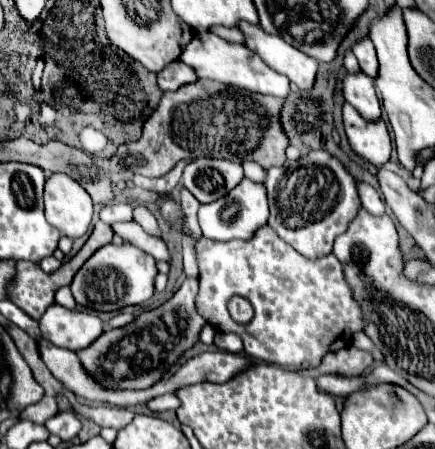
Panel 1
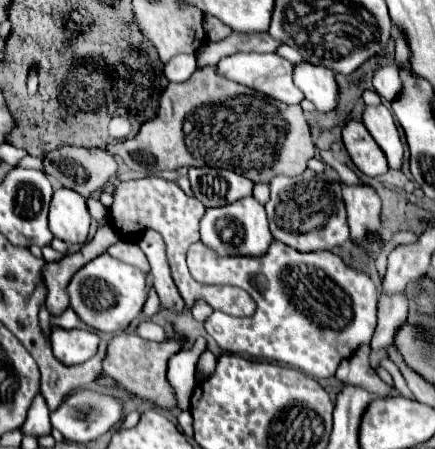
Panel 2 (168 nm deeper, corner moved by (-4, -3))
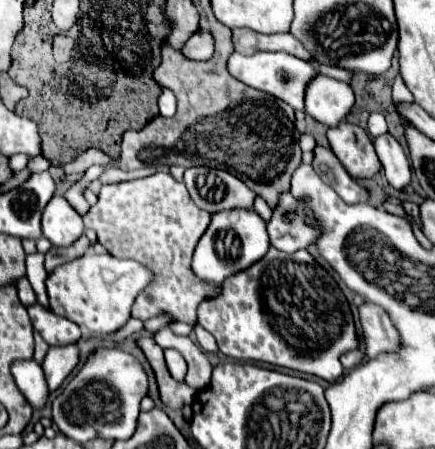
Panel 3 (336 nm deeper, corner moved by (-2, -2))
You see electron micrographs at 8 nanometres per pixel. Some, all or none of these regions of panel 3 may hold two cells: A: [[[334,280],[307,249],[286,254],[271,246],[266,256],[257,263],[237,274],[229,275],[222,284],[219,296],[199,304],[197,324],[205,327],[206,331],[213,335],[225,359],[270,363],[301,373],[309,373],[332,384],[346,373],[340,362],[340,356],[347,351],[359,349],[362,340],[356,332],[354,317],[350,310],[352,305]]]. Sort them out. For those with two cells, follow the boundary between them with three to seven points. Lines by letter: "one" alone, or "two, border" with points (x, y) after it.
A: one

